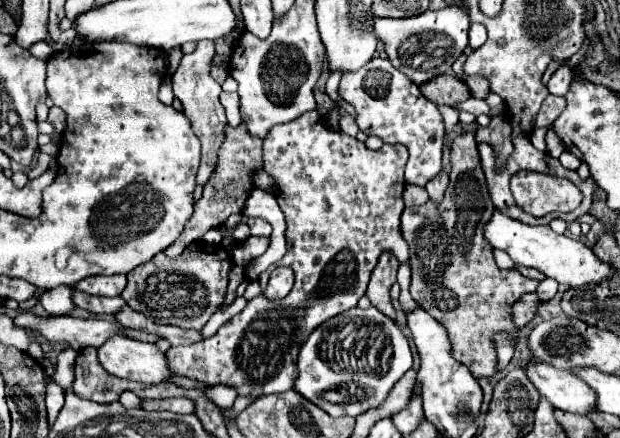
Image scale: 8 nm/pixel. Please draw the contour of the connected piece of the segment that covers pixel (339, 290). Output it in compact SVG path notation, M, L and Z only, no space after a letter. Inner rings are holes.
M309 111L301 117L297 117L295 121L291 123L285 123L285 125L277 125L269 131L269 137L263 141L263 169L277 181L279 185L279 191L277 191L277 201L279 201L279 207L281 211L285 213L285 221L287 221L287 231L285 231L285 239L287 239L287 253L285 257L279 261L279 265L283 267L291 267L295 271L295 285L293 285L293 291L285 297L285 299L279 299L279 301L267 301L263 295L251 299L247 303L247 307L237 315L233 317L229 323L225 323L213 337L209 339L203 339L199 343L193 343L193 345L183 345L183 347L171 347L167 351L167 359L169 359L169 365L171 369L177 373L177 375L183 375L183 377L189 377L189 379L195 379L195 381L205 381L205 383L211 383L211 385L229 385L229 387L235 387L239 391L239 395L251 395L253 399L255 397L261 397L261 395L269 395L269 393L283 393L283 391L289 391L295 383L295 377L297 377L297 355L299 355L299 347L307 341L307 335L311 335L311 331L315 327L319 327L323 321L351 309L357 305L357 301L365 295L365 289L367 289L367 283L369 283L369 277L379 261L379 255L383 253L395 253L395 259L399 263L405 263L409 259L409 247L407 243L401 239L401 233L399 233L399 217L403 212L403 189L405 189L405 179L403 179L403 169L405 169L405 163L407 163L407 147L403 145L383 145L379 151L371 151L367 149L361 141L357 141L355 137L349 137L341 131L331 131L331 127L325 125L327 121L323 119L323 115L319 115L317 111Z

